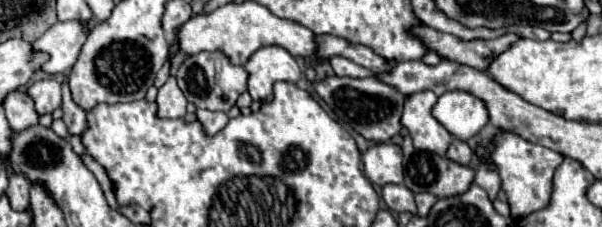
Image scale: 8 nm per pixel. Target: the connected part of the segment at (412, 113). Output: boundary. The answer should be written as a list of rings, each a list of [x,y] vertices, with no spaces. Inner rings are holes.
[[[421,91],[417,95],[407,95],[403,103],[401,125],[409,131],[413,145],[421,151],[433,151],[437,155],[445,155],[451,133],[431,115],[431,107],[435,105],[437,95],[433,91]]]

